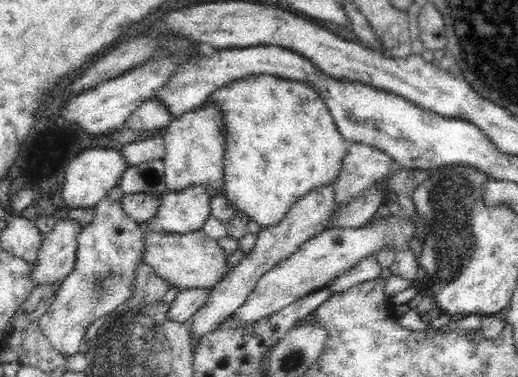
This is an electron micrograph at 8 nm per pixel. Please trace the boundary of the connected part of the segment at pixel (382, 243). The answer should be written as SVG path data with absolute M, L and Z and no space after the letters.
M383 218L375 220L364 227L325 229L315 238L309 239L289 258L282 259L273 270L266 272L245 298L245 302L235 309L230 318L239 324L252 324L262 318L283 310L283 307L297 302L305 295L327 287L347 270L365 257L378 254L380 249L393 248L397 251L409 246L411 236L415 234L415 224L403 218Z

